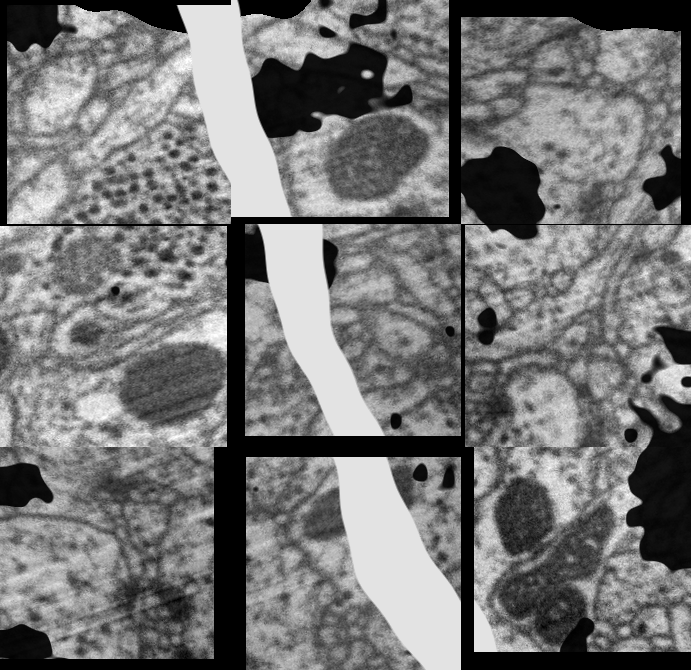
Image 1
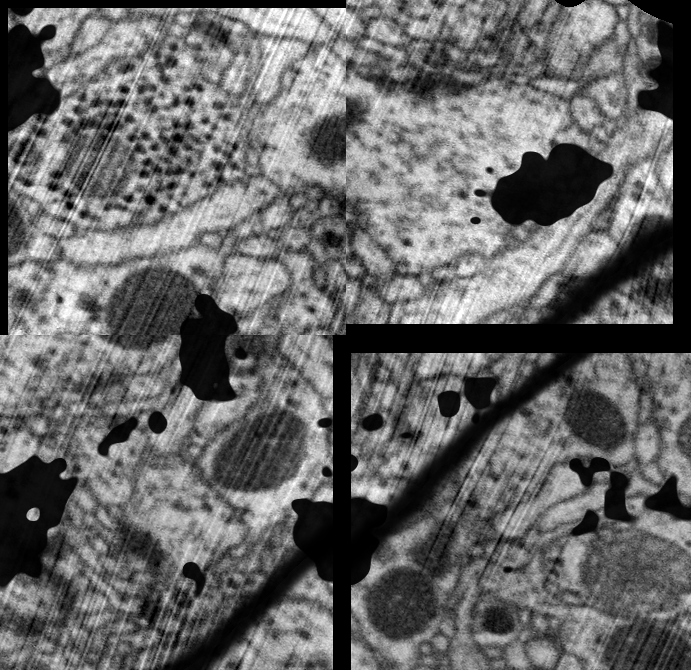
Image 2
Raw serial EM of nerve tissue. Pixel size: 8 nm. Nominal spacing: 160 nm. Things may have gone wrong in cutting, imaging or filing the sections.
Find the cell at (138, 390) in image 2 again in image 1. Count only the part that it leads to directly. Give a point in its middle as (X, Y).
(271, 430)

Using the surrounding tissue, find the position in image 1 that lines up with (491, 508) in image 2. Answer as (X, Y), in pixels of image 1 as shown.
(630, 500)

